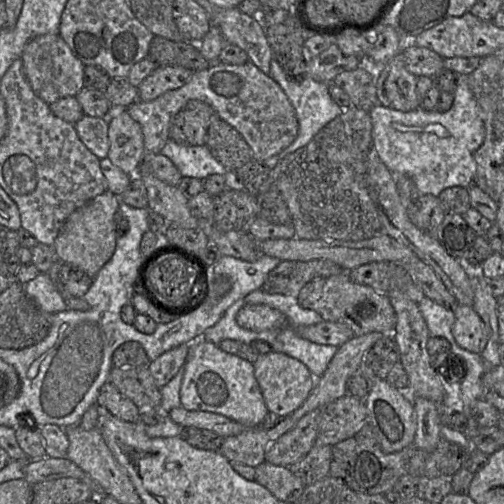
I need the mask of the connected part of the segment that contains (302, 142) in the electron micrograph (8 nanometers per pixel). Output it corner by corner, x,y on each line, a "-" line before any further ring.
274,57
270,62
269,75
279,84
292,103
299,124
298,135
293,143
282,152
263,162
266,167
272,170
284,157
307,145
327,123
341,115
344,109
332,99
328,83
317,81
310,76
305,76
304,78
289,78

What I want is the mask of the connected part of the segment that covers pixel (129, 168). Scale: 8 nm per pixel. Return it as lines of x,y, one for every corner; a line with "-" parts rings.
127,112
118,113
108,124
108,159
134,177
146,154
141,126

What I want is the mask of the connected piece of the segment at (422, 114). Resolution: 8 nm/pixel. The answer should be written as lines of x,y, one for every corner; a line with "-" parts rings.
460,76
454,102
446,112
426,111
421,107
403,112
380,104
369,110
373,148
393,174
404,174
412,179
416,194
438,197
449,187
469,188
474,183
474,153
484,141
485,127
467,76

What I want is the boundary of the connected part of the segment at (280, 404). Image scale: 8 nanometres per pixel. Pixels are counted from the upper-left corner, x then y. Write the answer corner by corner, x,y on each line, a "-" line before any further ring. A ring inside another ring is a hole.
276,351
260,354
254,363
254,373
265,404
270,415
274,417
285,417
300,408
312,392
316,381
305,364

